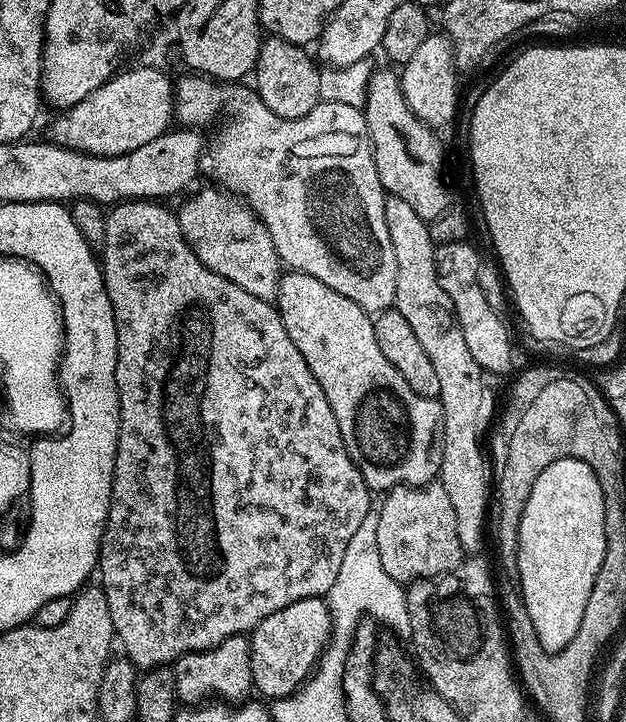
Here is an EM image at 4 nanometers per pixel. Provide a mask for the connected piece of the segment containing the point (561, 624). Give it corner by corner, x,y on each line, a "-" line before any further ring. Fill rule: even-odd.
572,457
562,458
547,466
534,482
529,501
522,510
517,542
517,574
524,605
534,622
536,636
549,646
558,646
562,638
574,630
578,610
596,585
598,570
606,553
606,522
604,521
602,486
594,470
586,462

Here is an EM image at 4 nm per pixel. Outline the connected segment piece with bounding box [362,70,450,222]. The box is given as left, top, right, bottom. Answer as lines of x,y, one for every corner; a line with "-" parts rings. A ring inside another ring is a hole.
373,71
369,80
368,98
362,111
364,120
368,123
368,140
372,143
378,178
382,182
385,193
404,199
417,212
418,218
429,222
439,219
450,208
448,188
444,185
444,144
436,137
439,135
427,124
423,124
410,110
400,89
400,77
395,71

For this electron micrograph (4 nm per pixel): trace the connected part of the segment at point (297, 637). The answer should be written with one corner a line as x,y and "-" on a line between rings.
318,596
302,598
286,606
286,610
278,610
278,614
270,614
270,618
262,618
262,622
258,622
258,626
252,629
248,642
253,689
257,693
260,691
262,695
268,696
269,701
284,699
312,675
321,652
331,639
332,611
328,608
327,603

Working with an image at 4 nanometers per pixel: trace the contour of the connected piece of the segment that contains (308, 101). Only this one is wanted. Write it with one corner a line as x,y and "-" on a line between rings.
269,35
261,43
260,53
256,59
256,67
254,69
254,77
256,76
254,91
260,97
260,101
270,111
278,114
278,118
286,118
287,120
302,118
306,114
310,114
310,110
314,110
316,104
321,103
319,94
319,76
321,69
318,67
317,61
311,55
308,57
304,52
307,51
301,45
286,42
281,36

